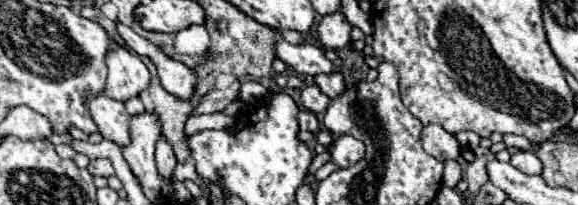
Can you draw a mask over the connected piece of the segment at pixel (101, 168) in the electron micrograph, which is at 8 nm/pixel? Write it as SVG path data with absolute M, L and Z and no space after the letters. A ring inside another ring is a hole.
M97 158L97 160L91 160L91 164L87 166L89 174L91 176L111 176L113 174L113 164L111 160L105 160L105 158Z

